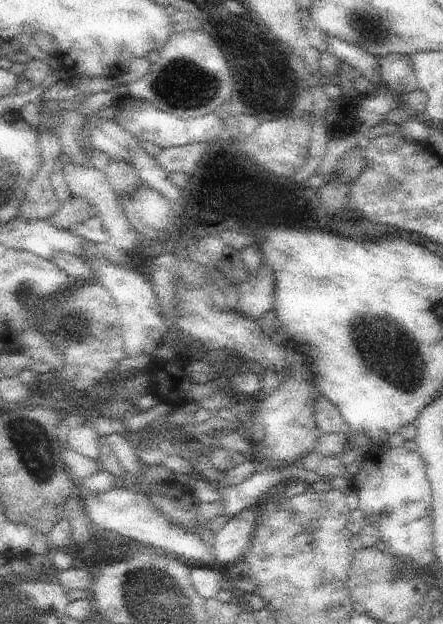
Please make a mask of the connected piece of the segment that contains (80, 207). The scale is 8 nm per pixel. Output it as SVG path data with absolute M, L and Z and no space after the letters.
M75 195L62 203L48 221L58 229L73 230L78 224L95 217L96 214L97 207L88 198Z

